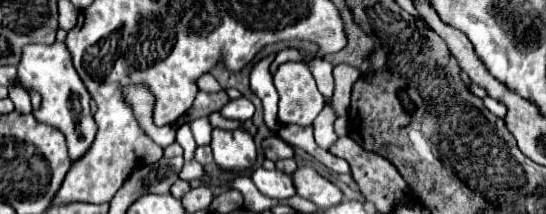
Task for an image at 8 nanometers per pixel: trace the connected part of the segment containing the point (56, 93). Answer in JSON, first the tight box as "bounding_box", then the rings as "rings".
{"bounding_box":[18,41,96,163],"rings":[[[58,41],[54,45],[26,45],[22,61],[18,65],[18,85],[32,87],[42,95],[36,119],[64,133],[70,161],[74,163],[84,157],[88,147],[92,147],[92,139],[96,137],[96,121],[90,113],[90,93],[72,65],[68,47]]]}

